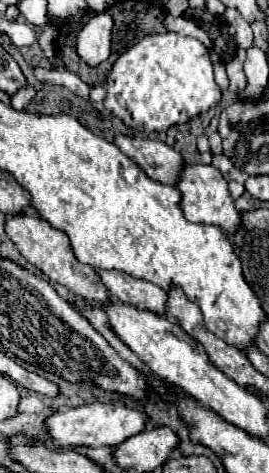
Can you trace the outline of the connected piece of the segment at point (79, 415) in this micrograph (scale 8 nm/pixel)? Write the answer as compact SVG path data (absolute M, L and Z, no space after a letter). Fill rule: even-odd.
M94 402L94 404L86 404L86 406L78 406L78 408L70 408L70 410L62 410L56 412L54 416L50 416L46 420L46 426L50 430L50 436L54 438L54 442L58 446L120 446L126 438L140 434L150 422L150 416L144 410L136 410L136 408L126 408L126 406L118 406L118 404L102 404L102 402Z

